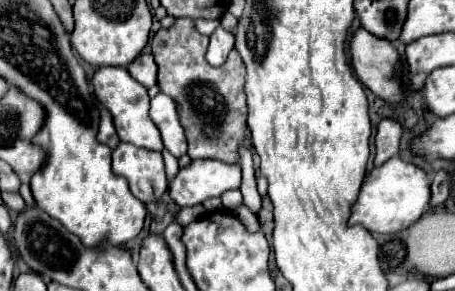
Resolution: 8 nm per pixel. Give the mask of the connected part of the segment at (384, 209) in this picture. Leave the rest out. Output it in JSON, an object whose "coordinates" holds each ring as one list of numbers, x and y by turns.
{"coordinates":[[391,157,381,167,365,175,357,201,351,205,349,225,363,225,371,233,397,233,417,221,429,207,429,181,423,169,399,157]]}

